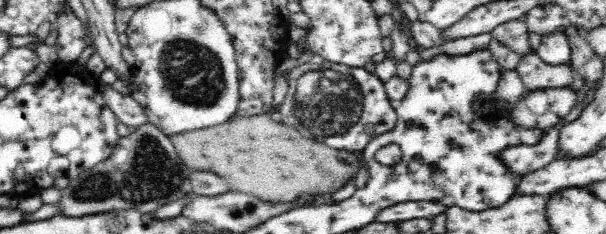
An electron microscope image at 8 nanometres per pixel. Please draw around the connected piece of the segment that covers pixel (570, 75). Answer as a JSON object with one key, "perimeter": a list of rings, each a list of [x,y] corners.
{"perimeter":[[[535,52],[522,55],[516,71],[529,91],[570,86],[576,74],[569,64],[549,65]]]}

